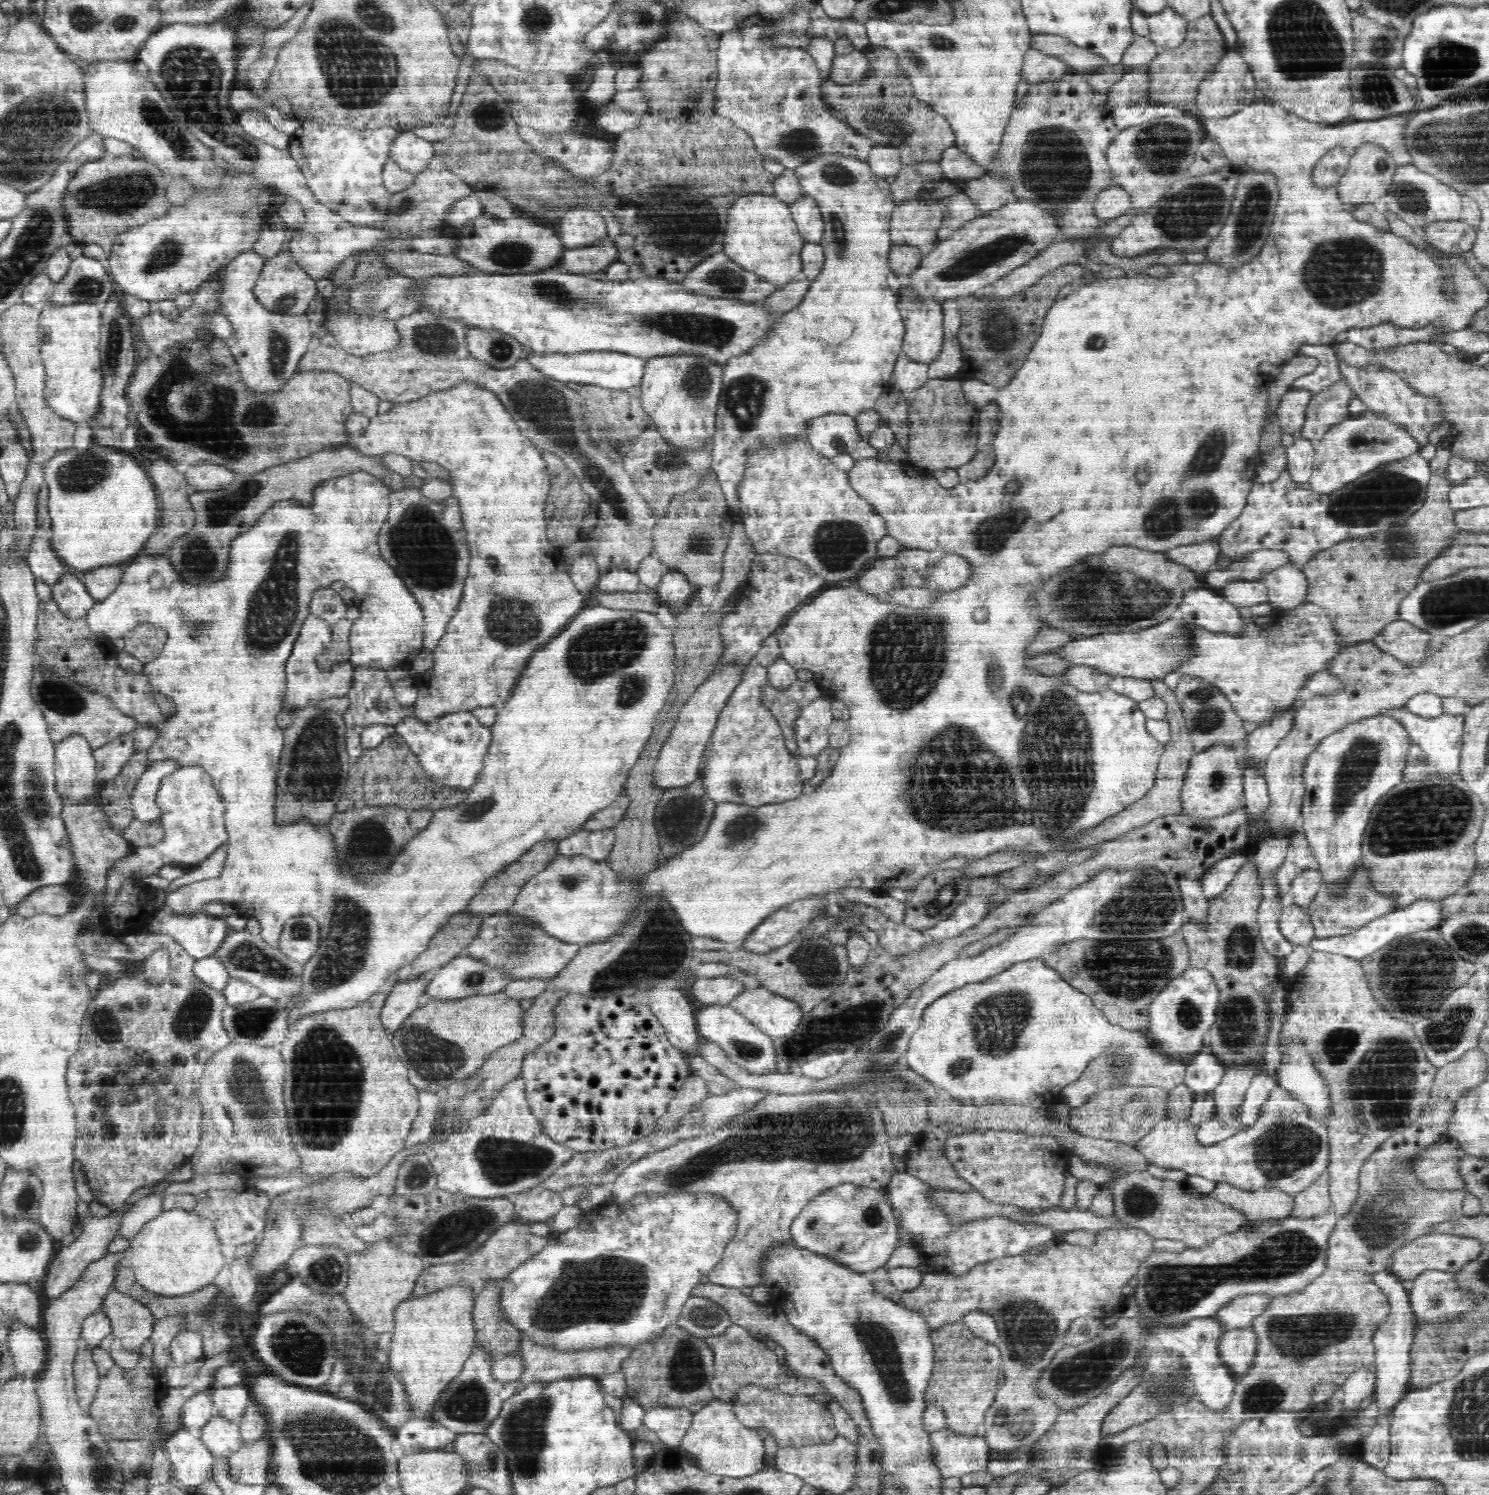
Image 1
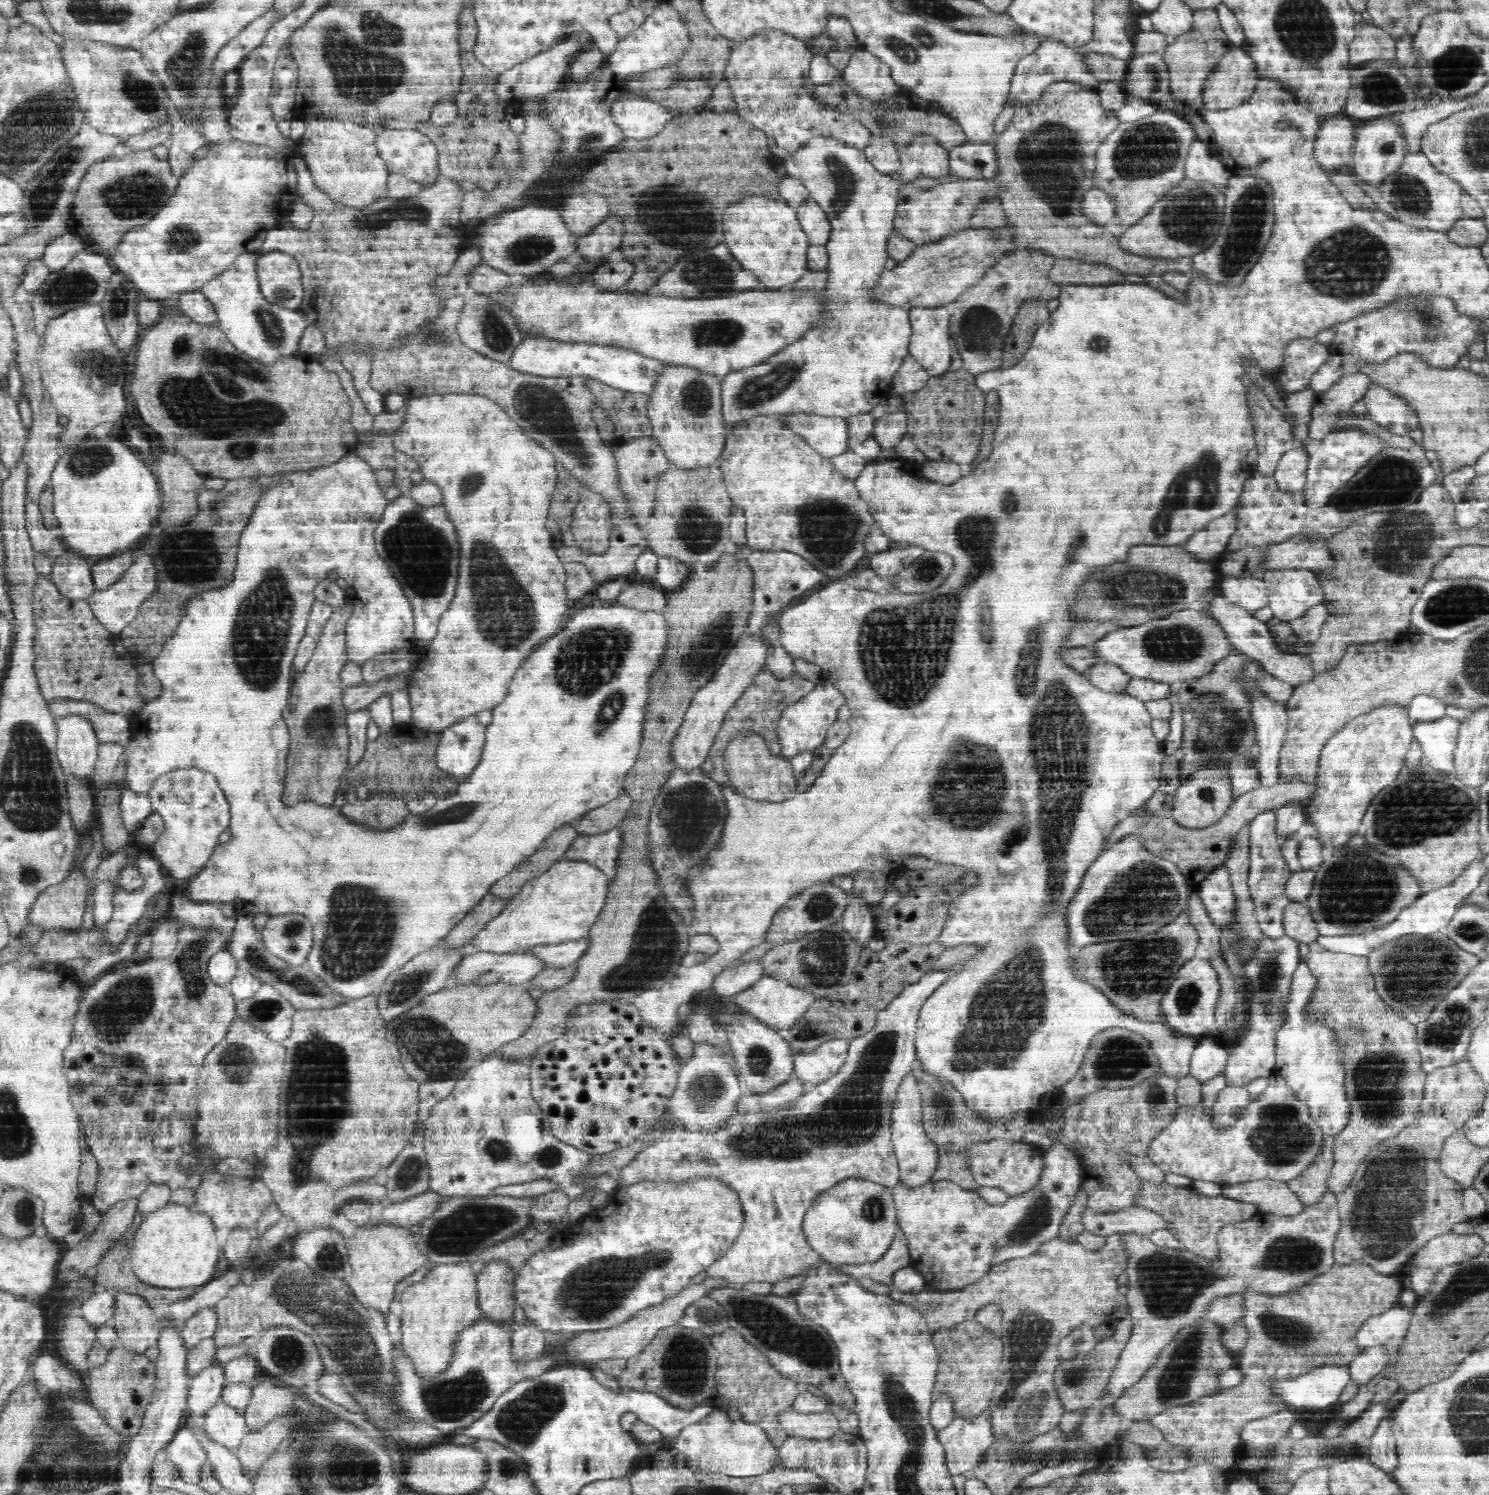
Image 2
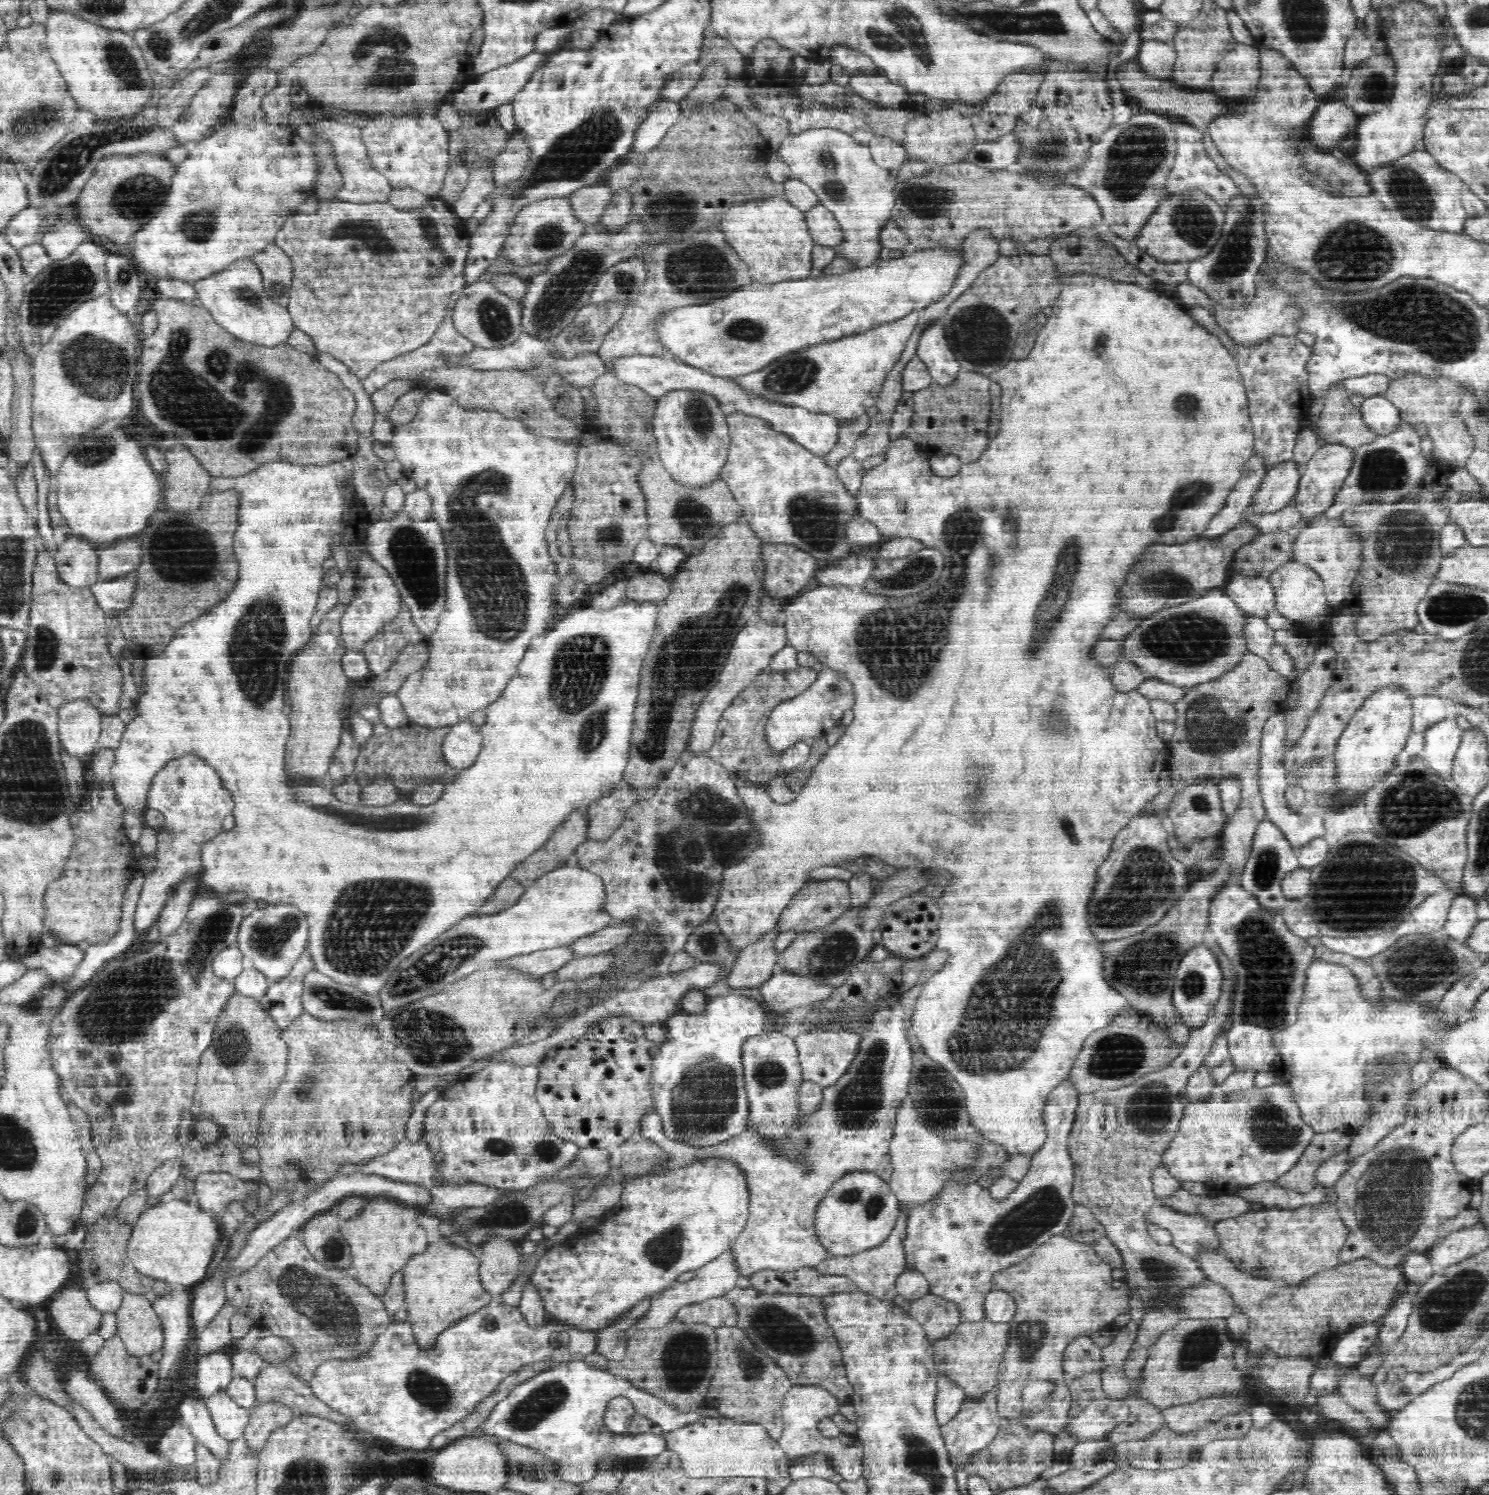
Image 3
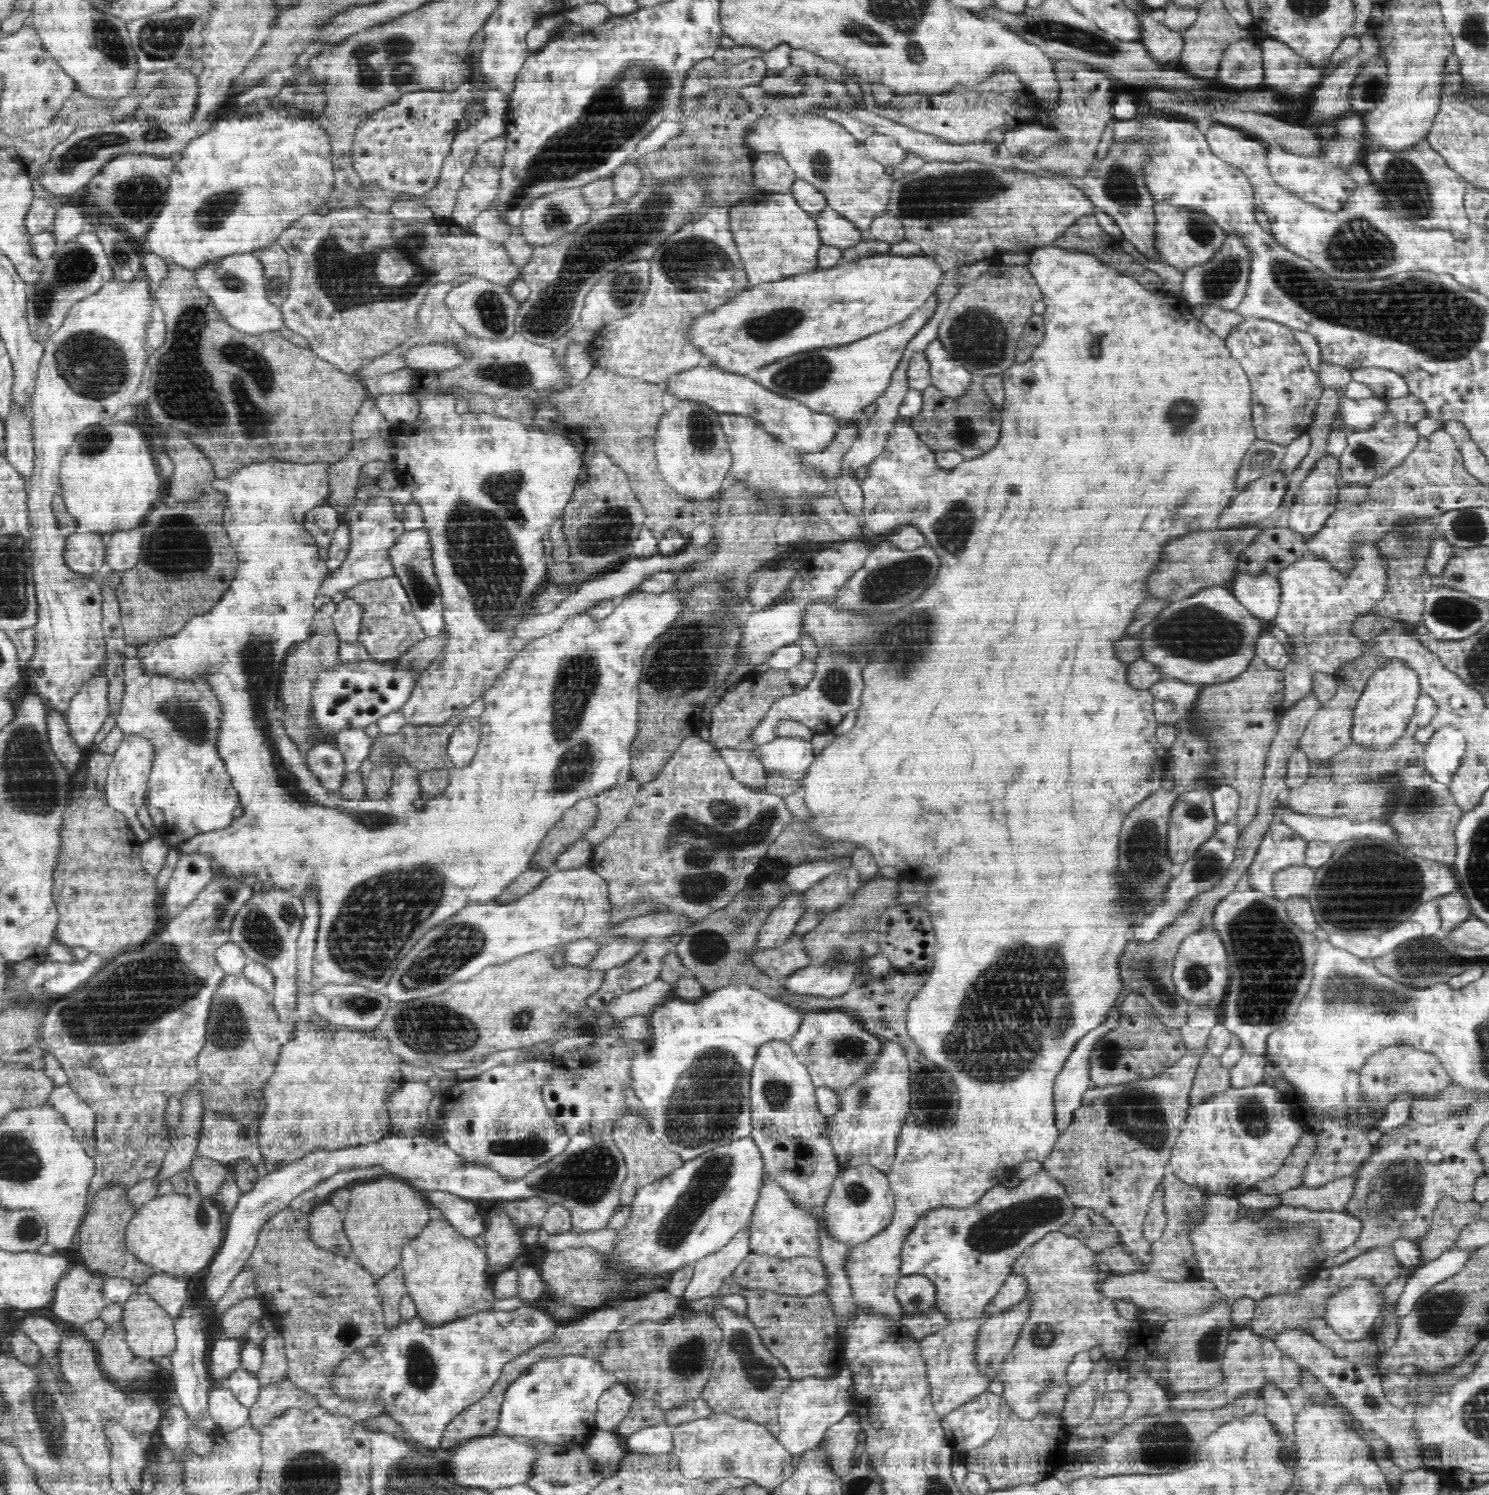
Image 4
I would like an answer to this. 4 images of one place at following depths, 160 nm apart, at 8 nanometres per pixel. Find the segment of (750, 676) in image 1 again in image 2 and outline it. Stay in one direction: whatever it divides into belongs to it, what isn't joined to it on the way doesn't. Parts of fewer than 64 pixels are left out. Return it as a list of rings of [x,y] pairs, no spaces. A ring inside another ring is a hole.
[[[742,735],[730,743],[727,771],[735,786],[734,791],[754,800],[784,802],[798,791],[796,777],[790,764],[785,758],[775,758],[765,747],[762,737],[758,735]]]

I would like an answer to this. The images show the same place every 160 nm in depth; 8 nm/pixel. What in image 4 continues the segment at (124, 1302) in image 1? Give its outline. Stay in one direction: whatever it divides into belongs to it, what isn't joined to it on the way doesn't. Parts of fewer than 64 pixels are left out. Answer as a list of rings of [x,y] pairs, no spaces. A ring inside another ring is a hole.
[[[146,1291],[133,1294],[124,1303],[123,1323],[131,1351],[140,1358],[156,1362],[170,1356],[177,1345],[175,1319],[158,1304]]]

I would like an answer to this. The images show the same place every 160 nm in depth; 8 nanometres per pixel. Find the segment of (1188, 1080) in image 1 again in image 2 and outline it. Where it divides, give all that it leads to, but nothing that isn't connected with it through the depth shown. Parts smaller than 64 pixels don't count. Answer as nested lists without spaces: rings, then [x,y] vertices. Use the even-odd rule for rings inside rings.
[[[1201,1037],[1189,1064],[1189,1074],[1205,1081],[1225,1070],[1228,1048],[1216,1044],[1211,1037]]]

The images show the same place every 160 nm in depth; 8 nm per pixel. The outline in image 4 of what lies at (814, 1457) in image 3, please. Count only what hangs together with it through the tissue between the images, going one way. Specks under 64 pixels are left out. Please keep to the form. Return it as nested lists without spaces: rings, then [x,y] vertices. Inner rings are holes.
[[[852,1412],[840,1422],[830,1425],[825,1432],[825,1438],[829,1442],[827,1450],[829,1450],[832,1468],[835,1469],[836,1474],[842,1476],[848,1474],[853,1467],[855,1450],[863,1444],[858,1439],[860,1430],[862,1430],[860,1417],[856,1412]]]

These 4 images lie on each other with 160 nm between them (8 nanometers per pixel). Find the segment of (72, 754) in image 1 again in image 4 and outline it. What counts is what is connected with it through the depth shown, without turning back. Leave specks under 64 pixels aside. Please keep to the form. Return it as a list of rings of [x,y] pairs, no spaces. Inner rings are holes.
[[[107,652],[105,658],[98,664],[98,672],[80,688],[80,692],[72,699],[70,708],[64,712],[71,735],[81,748],[93,742],[94,736],[108,718],[109,660],[110,654]]]

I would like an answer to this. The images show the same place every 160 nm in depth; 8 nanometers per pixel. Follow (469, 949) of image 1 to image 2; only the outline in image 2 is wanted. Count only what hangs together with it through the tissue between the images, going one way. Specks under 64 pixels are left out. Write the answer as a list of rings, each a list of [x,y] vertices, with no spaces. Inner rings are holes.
[[[586,937],[578,940],[570,940],[560,944],[555,944],[552,946],[538,947],[529,952],[537,954],[540,958],[543,958],[547,962],[548,967],[562,968],[576,964],[586,952],[589,951],[591,947],[591,938]]]

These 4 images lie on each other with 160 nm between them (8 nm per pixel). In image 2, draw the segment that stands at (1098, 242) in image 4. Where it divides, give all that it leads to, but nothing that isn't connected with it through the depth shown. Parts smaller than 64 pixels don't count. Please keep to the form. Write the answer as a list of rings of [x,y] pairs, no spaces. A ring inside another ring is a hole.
[[[1055,257],[1049,277],[1056,284],[1104,285],[1124,282],[1126,276],[1116,266],[1085,258]]]

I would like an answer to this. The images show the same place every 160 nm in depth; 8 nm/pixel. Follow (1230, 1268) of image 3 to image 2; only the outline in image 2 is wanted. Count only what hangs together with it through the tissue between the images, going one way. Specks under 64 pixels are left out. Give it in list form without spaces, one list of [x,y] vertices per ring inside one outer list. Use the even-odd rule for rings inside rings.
[[[1146,1181],[1143,1182],[1142,1196],[1138,1204],[1164,1215],[1171,1224],[1173,1234],[1184,1244],[1183,1247],[1212,1263],[1217,1263],[1219,1259],[1217,1234],[1220,1226],[1242,1221],[1260,1212],[1255,1204],[1240,1202],[1223,1195],[1210,1197],[1200,1194],[1192,1187],[1175,1187],[1168,1183],[1154,1185]],[[1362,1260],[1350,1264],[1334,1265],[1328,1272],[1312,1277],[1306,1284],[1287,1293],[1266,1294],[1255,1288],[1242,1288],[1242,1319],[1248,1331],[1246,1344],[1239,1351],[1238,1368],[1245,1374],[1246,1382],[1203,1396],[1190,1404],[1175,1406],[1151,1416],[1151,1423],[1163,1432],[1163,1438],[1172,1444],[1183,1444],[1189,1448],[1191,1464],[1200,1460],[1214,1460],[1224,1468],[1237,1461],[1240,1456],[1241,1436],[1250,1420],[1265,1417],[1289,1408],[1266,1387],[1267,1381],[1275,1377],[1296,1377],[1322,1364],[1350,1364],[1355,1358],[1354,1332],[1373,1316],[1382,1314],[1399,1303],[1399,1294],[1404,1285],[1397,1277],[1382,1274]]]

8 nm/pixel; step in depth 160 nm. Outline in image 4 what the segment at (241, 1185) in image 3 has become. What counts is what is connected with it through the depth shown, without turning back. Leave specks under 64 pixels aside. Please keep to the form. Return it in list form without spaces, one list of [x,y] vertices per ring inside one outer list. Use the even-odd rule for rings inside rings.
[[[196,1154],[194,1157],[190,1168],[196,1170],[194,1179],[200,1190],[199,1195],[204,1198],[215,1199],[218,1186],[220,1186],[220,1182],[224,1180],[227,1174],[227,1168],[225,1168],[224,1164],[207,1156],[198,1156]]]

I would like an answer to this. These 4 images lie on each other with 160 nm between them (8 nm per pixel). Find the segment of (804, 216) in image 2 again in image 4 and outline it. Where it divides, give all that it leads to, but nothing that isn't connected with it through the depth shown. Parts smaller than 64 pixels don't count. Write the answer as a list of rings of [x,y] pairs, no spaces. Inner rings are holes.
[[[829,208],[816,214],[816,222],[820,228],[823,244],[832,245],[841,249],[855,247],[864,242],[865,233],[862,233],[851,220],[844,218],[840,213]]]

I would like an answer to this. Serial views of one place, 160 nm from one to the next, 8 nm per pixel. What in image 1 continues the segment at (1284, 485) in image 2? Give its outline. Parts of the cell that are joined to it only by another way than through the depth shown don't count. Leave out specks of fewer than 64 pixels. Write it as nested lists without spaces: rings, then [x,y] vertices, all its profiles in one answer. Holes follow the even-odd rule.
[[[1296,438],[1292,446],[1286,449],[1286,473],[1295,485],[1307,484],[1311,477],[1314,462],[1314,447],[1311,441]]]

